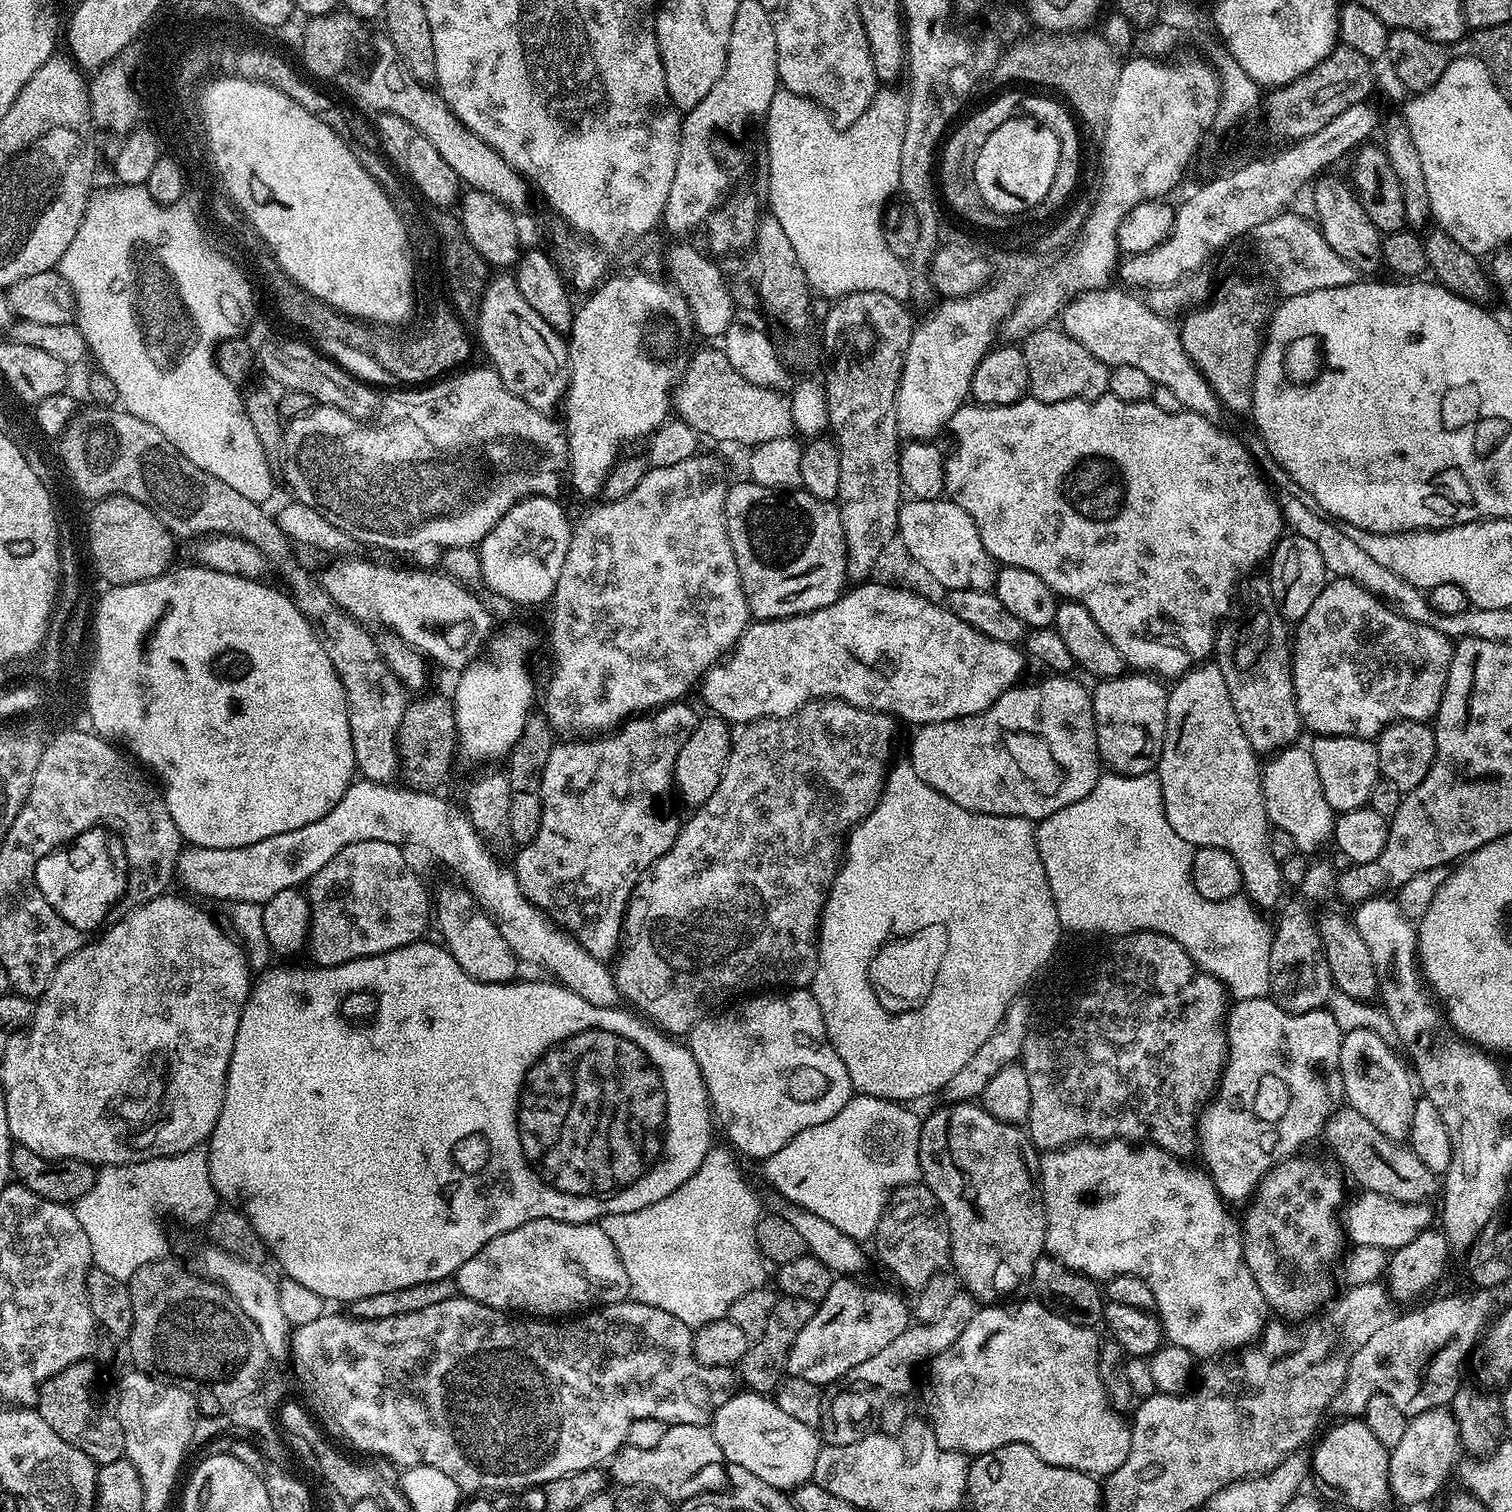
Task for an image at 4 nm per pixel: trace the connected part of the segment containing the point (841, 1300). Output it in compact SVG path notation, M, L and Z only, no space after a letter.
M860 1278L833 1279L830 1290L819 1301L816 1313L802 1326L798 1338L794 1338L794 1346L788 1351L786 1372L789 1376L806 1378L806 1382L814 1382L827 1386L841 1380L854 1366L866 1362L868 1358L877 1354L878 1350L889 1345L898 1334L902 1334L910 1325L910 1304L903 1300L896 1292L888 1288L871 1288L863 1284Z

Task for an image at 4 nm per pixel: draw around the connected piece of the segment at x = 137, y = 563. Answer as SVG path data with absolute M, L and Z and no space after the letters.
M105 496L93 506L88 526L94 562L98 562L105 575L111 576L113 586L149 580L173 567L172 555L177 541L171 530L150 509L142 506L142 502L134 502L134 498Z

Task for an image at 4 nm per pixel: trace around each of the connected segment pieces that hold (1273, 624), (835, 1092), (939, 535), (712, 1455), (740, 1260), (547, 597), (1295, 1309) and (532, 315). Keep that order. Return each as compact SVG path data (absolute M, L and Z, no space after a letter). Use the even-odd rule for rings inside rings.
M1256 580L1252 588L1256 591L1256 600L1260 604L1253 606L1249 620L1244 620L1241 624L1225 623L1219 629L1214 663L1226 680L1238 722L1247 733L1252 748L1258 754L1272 754L1297 741L1295 739L1302 729L1302 721L1292 685L1289 625L1276 610L1269 581Z
M796 986L791 990L768 990L744 999L748 998L717 1016L703 1016L686 1033L686 1046L704 1075L710 1107L719 1123L720 1120L724 1123L727 1143L737 1153L745 1152L757 1162L763 1162L778 1154L778 1150L802 1134L802 1130L834 1118L834 1114L852 1100L854 1089L850 1074L846 1074L846 1066L842 1066L842 1058L838 1058L834 1046L828 1041L822 1010L812 991Z
M947 498L909 499L899 512L898 536L908 553L916 562L925 567L931 575L941 582L947 591L954 589L982 589L989 591L994 585L998 566L982 543L980 531L974 520L960 506Z
M674 1424L665 1427L662 1439L658 1441L658 1446L650 1446L650 1450L642 1450L638 1446L625 1446L619 1448L612 1455L610 1461L610 1476L613 1481L617 1480L620 1486L650 1486L658 1490L663 1496L675 1497L675 1492L680 1492L699 1472L704 1472L707 1468L712 1468L716 1463L724 1460L722 1450L718 1450L718 1442L714 1442L714 1434L711 1427L704 1424Z
M712 1147L700 1169L682 1186L678 1186L674 1194L642 1210L634 1210L630 1214L610 1214L599 1221L606 1238L614 1242L614 1250L618 1250L622 1266L626 1266L631 1299L679 1316L693 1330L725 1319L730 1306L738 1302L742 1294L750 1294L750 1290L763 1288L766 1284L760 1273L762 1257L756 1241L756 1223L762 1215L760 1200L736 1161L737 1153L731 1147L723 1147Z
M531 496L525 500L518 501L508 513L502 517L490 530L490 534L486 534L486 538L481 540L478 545L480 554L480 572L483 583L488 583L489 588L497 592L504 600L513 600L516 604L544 604L547 605L552 599L554 590L558 586L558 574L562 574L562 562L566 562L566 550L570 546L570 538L572 537L572 529L574 527L573 521L568 521L568 516L564 513L564 508L560 505L559 499L551 496Z
M1308 1154L1289 1156L1276 1164L1260 1180L1251 1200L1243 1209L1242 1235L1246 1266L1264 1295L1264 1303L1277 1317L1288 1322L1299 1322L1317 1312L1333 1299L1332 1259L1341 1255L1340 1247L1346 1244L1342 1220L1338 1213L1345 1203L1344 1180L1339 1167L1331 1168Z
M496 274L489 279L484 297L480 299L478 309L480 315L480 344L488 355L487 363L496 369L496 373L502 378L504 388L510 390L526 406L530 406L539 412L555 413L561 407L564 394L568 390L568 345L565 337L556 332L542 318L538 318L538 310L522 298L522 294L516 285L515 275Z

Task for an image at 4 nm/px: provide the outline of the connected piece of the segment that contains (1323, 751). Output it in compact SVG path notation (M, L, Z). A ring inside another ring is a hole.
M1317 735L1315 739L1310 751L1318 770L1318 782L1322 782L1322 794L1326 794L1326 802L1330 802L1333 812L1339 814L1365 807L1370 790L1382 779L1375 743L1357 736Z

